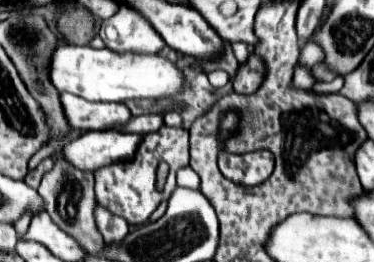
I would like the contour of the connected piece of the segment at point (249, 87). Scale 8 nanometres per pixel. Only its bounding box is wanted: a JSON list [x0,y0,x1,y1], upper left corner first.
[233,57,265,95]

